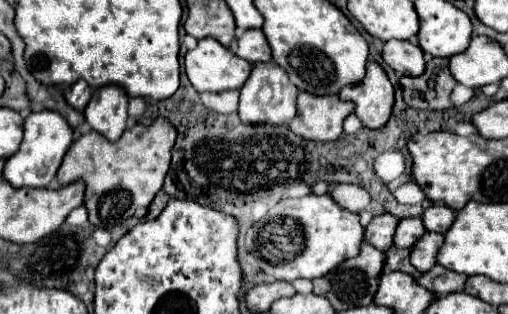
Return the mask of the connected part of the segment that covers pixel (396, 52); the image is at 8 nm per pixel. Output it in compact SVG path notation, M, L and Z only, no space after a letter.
M390 40L384 44L384 62L404 76L422 76L426 70L426 58L418 44L410 40Z

